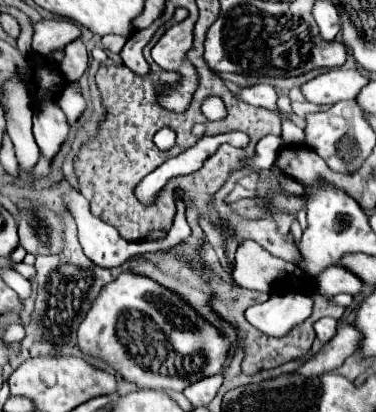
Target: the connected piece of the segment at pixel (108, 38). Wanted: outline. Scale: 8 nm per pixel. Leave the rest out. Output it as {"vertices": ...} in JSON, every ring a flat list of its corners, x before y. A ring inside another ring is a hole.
{"vertices":[[105,35,101,39,103,49,109,49,113,53,119,53,125,45,125,39,123,37,117,37,117,35]]}

